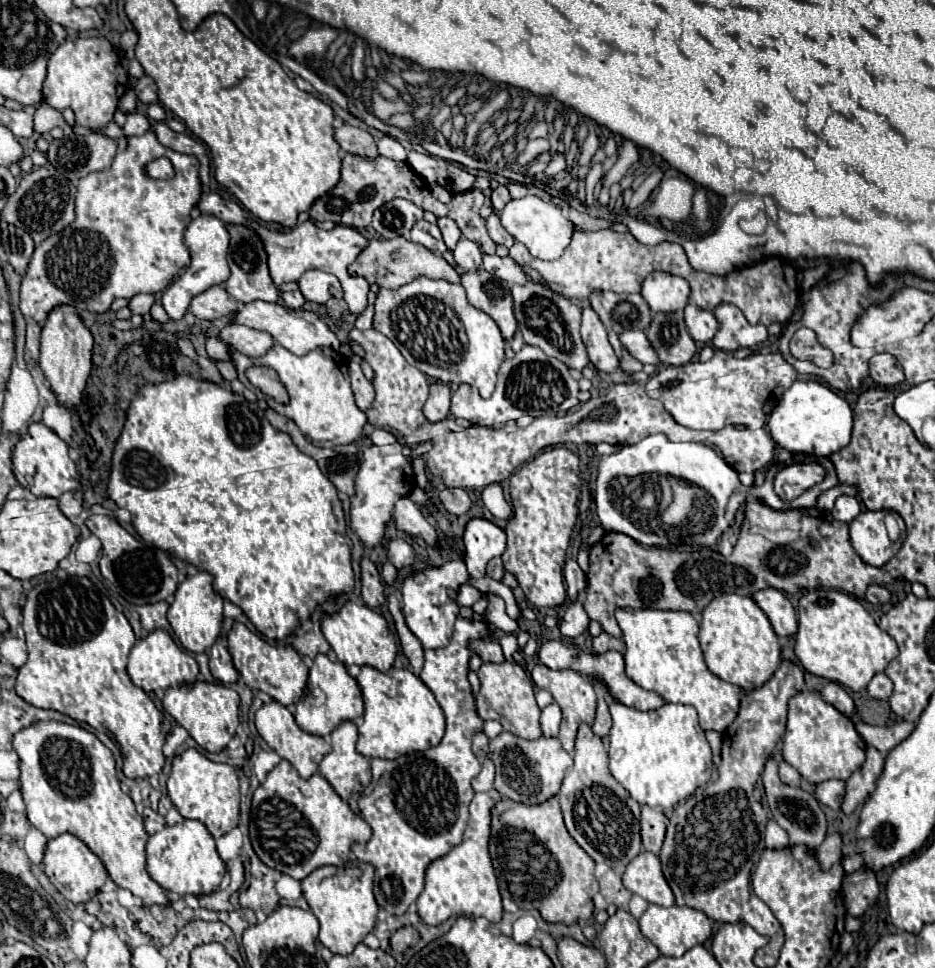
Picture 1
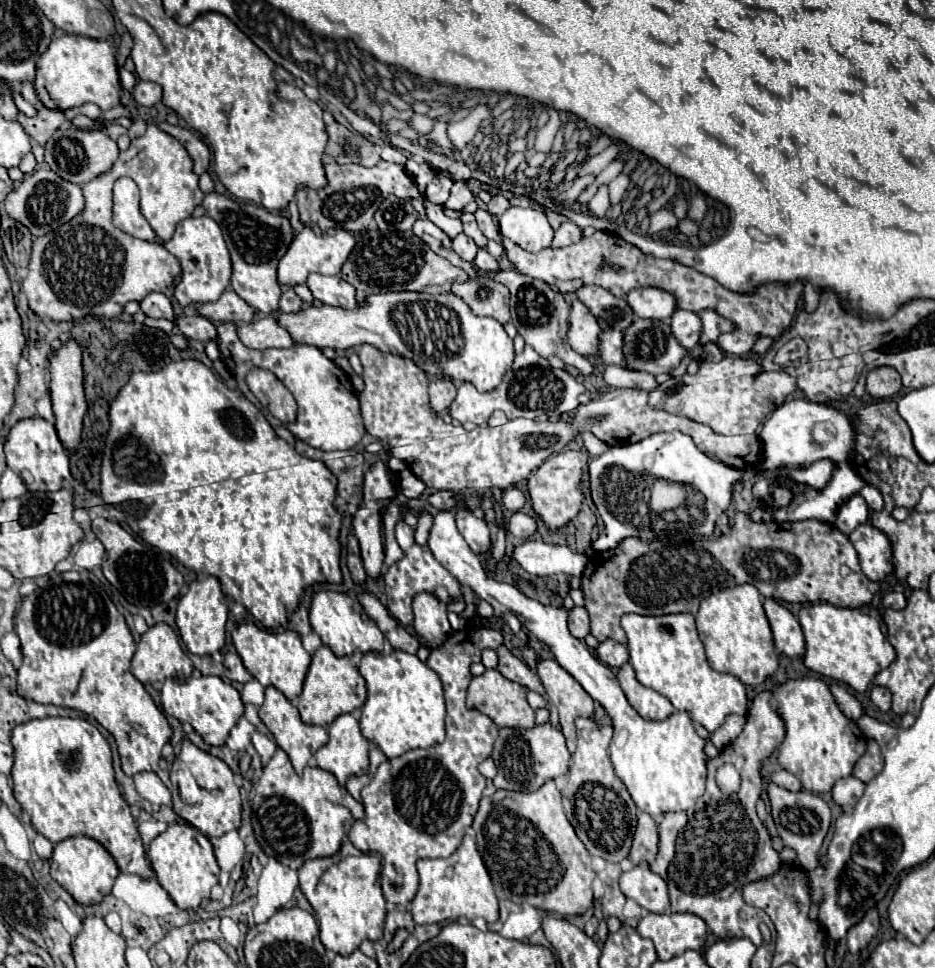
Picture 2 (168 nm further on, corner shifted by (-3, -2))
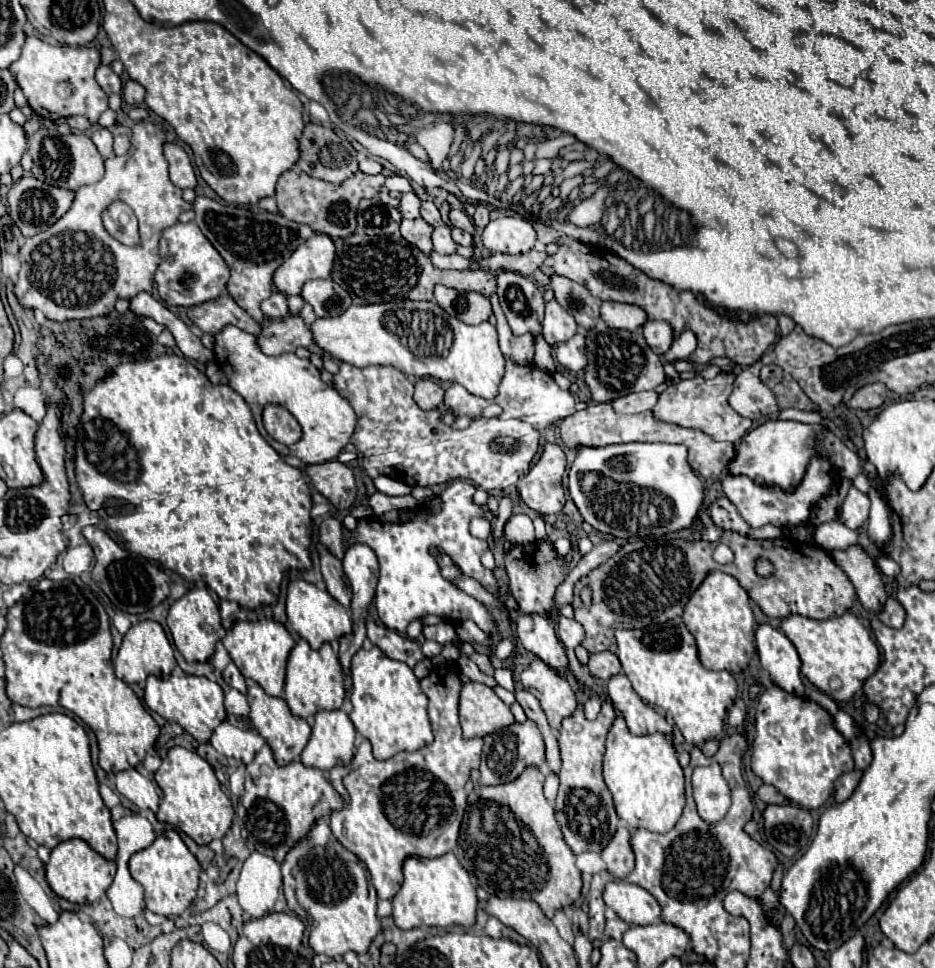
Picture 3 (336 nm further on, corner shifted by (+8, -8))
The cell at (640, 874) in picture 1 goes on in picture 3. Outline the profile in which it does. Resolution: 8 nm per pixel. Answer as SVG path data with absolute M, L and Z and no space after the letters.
M614 880L604 890L604 902L628 924L654 924L660 918L660 904L638 884Z

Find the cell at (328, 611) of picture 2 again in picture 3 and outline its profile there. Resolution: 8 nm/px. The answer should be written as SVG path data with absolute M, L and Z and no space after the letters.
M294 580L288 584L288 598L286 598L286 612L288 622L292 628L314 648L318 650L322 644L338 642L342 634L350 634L350 612L344 610L324 588L318 588L304 580Z

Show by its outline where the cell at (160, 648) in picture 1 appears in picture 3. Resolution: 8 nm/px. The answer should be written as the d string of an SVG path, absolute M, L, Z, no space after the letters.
M144 620L134 624L122 640L122 646L118 650L118 656L114 658L114 670L116 676L120 680L124 680L126 684L140 684L144 682L150 674L158 676L158 678L166 678L172 674L172 670L176 668L176 658L172 652L172 646L162 630L162 626L158 622L152 620Z

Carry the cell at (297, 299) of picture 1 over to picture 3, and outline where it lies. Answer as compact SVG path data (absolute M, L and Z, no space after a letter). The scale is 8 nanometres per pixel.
M274 292L270 298L266 298L262 302L262 312L268 318L284 318L288 314L288 304L286 304L286 296L282 292Z

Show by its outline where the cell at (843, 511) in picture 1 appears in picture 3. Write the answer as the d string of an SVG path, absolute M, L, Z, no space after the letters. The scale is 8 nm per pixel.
M852 486L844 504L842 504L842 508L840 508L840 512L838 512L838 520L842 524L846 524L848 528L858 530L868 518L868 508L870 508L868 496Z

